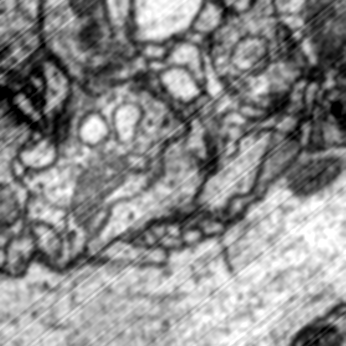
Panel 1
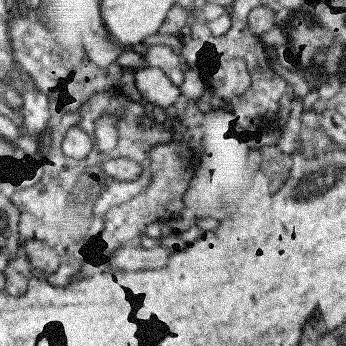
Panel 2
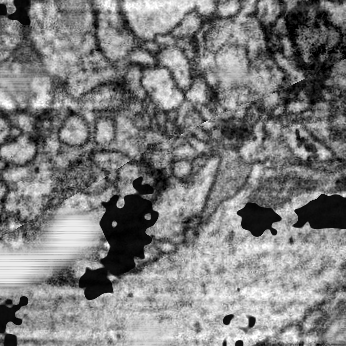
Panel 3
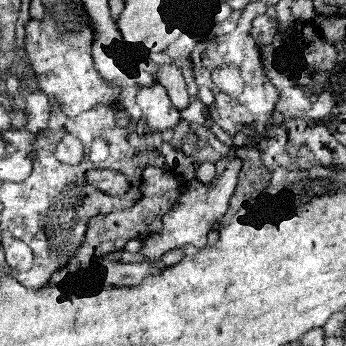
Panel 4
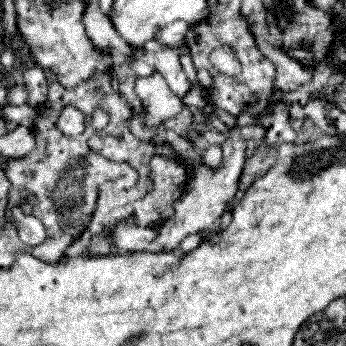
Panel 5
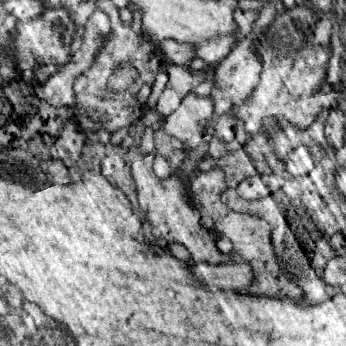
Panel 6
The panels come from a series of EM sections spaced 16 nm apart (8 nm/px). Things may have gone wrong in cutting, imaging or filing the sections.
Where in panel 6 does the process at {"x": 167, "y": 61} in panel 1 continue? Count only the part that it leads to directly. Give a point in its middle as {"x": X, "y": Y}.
{"x": 180, "y": 81}

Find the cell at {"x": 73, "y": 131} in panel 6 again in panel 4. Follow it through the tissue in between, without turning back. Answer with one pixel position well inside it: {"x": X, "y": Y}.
{"x": 273, "y": 152}

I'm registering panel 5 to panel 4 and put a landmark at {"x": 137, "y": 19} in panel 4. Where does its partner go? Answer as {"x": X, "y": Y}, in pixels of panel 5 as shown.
{"x": 128, "y": 9}

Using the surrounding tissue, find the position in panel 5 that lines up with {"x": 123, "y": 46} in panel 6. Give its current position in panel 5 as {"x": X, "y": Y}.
{"x": 226, "y": 30}

